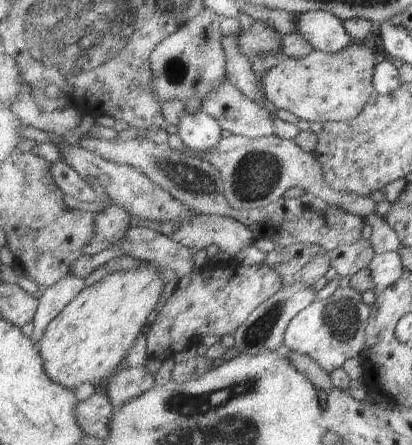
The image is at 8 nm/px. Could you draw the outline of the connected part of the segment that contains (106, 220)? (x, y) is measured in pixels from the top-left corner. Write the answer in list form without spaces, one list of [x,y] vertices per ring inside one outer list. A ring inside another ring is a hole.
[[[112,203],[96,215],[96,236],[84,247],[85,258],[91,259],[121,241],[131,228],[132,215],[123,206]]]

